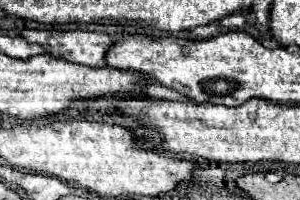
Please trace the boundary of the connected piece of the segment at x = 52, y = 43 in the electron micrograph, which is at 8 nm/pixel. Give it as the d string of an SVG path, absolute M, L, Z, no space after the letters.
M23 30L17 32L27 42L41 44L45 54L85 66L105 66L105 52L115 42L113 36L89 30Z

